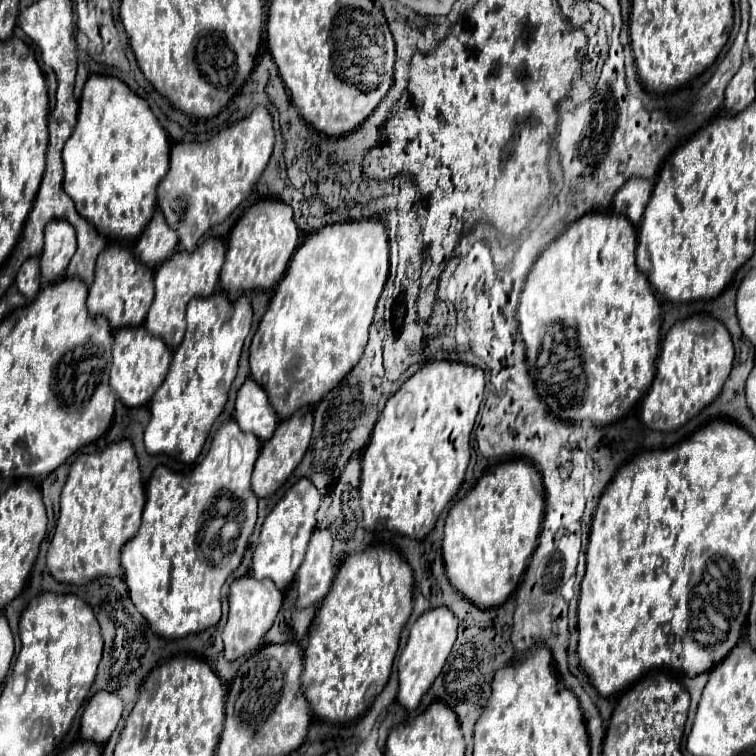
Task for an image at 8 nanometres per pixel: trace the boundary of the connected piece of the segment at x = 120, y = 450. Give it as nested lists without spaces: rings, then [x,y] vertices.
[[[118,440],[108,444],[98,454],[80,454],[78,460],[70,466],[66,484],[60,494],[60,516],[56,532],[48,548],[48,570],[58,582],[84,584],[100,574],[120,576],[120,548],[128,542],[140,528],[140,518],[144,510],[144,482],[138,466],[138,458],[130,440]]]

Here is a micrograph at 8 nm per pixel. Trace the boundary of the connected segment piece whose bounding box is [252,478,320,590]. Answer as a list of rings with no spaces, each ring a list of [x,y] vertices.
[[[300,478],[274,506],[274,510],[266,516],[260,532],[260,544],[254,552],[252,576],[256,580],[270,578],[274,584],[284,590],[294,582],[294,576],[304,560],[308,540],[316,528],[316,512],[320,506],[320,490],[308,478]]]

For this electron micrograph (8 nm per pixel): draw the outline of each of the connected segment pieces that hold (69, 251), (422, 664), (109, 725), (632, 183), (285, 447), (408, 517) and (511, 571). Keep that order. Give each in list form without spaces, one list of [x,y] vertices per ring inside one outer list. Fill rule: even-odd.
[[[50,220],[44,228],[44,250],[40,254],[42,280],[56,280],[76,252],[76,234],[66,220]]]
[[[430,608],[426,610],[410,628],[408,634],[408,642],[400,654],[398,660],[398,676],[400,676],[400,688],[398,688],[398,702],[408,708],[414,710],[420,704],[422,694],[432,686],[432,682],[436,680],[436,676],[442,672],[442,666],[454,646],[456,640],[456,630],[458,630],[458,620],[456,616],[444,608]]]
[[[98,690],[86,704],[86,710],[80,720],[82,738],[96,744],[104,744],[116,730],[122,718],[122,710],[124,706],[120,696],[116,696],[114,692]]]
[[[630,178],[624,182],[624,186],[616,192],[612,208],[616,214],[628,216],[632,224],[638,224],[644,208],[648,204],[648,196],[652,192],[652,182],[646,178]]]
[[[300,408],[290,420],[280,422],[280,426],[272,434],[272,438],[264,442],[262,452],[254,466],[252,488],[254,488],[256,496],[272,496],[286,482],[286,478],[300,464],[304,452],[308,450],[310,438],[312,438],[312,412],[308,408]]]
[[[438,360],[424,364],[386,402],[362,454],[360,506],[364,512],[362,524],[366,530],[388,528],[422,540],[434,528],[440,512],[456,496],[464,480],[470,462],[470,432],[476,424],[476,416],[484,398],[484,384],[484,372],[478,366],[454,360]]]
[[[506,460],[488,470],[446,518],[442,556],[450,584],[480,608],[506,602],[516,590],[538,544],[544,514],[544,484],[528,460]]]

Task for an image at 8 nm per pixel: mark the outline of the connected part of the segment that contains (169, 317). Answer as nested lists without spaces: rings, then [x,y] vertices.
[[[206,238],[200,244],[200,248],[196,248],[194,252],[178,250],[156,268],[156,274],[154,274],[156,296],[154,296],[154,302],[148,310],[144,326],[148,326],[148,332],[152,332],[154,336],[160,336],[168,344],[168,348],[172,348],[172,350],[178,348],[184,338],[186,304],[190,302],[190,298],[210,296],[216,292],[220,268],[224,264],[224,256],[226,256],[226,244],[220,238]]]

